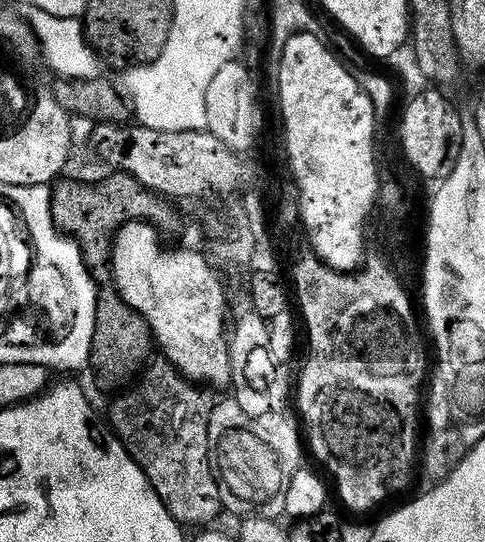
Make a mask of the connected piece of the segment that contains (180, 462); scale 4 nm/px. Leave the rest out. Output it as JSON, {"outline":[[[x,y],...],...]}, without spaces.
{"outline":[[[153,358],[144,365],[143,371],[136,377],[135,383],[137,385],[134,388],[129,388],[113,405],[109,408],[109,416],[107,415],[108,427],[112,428],[116,432],[118,438],[121,440],[121,445],[125,447],[131,457],[139,467],[143,470],[143,474],[147,478],[147,482],[155,490],[155,494],[159,494],[159,498],[163,502],[163,506],[171,514],[171,518],[175,518],[177,523],[182,526],[188,526],[188,524],[201,524],[197,526],[209,526],[213,519],[217,515],[222,515],[223,505],[221,503],[221,495],[219,494],[219,486],[217,485],[217,475],[213,473],[213,465],[209,459],[209,415],[213,409],[215,403],[214,397],[209,397],[204,392],[204,387],[198,386],[194,381],[189,380],[184,374],[179,371],[170,360],[164,358]]]}

